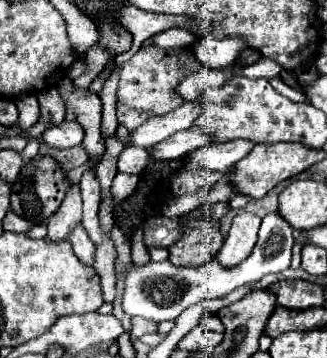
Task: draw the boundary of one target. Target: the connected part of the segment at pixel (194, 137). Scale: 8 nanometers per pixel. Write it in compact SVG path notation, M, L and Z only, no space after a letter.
M186 129L182 133L172 135L170 139L164 139L162 143L156 143L152 147L150 159L152 161L172 161L172 159L180 159L186 153L206 145L206 137L200 135L202 131L198 129Z

